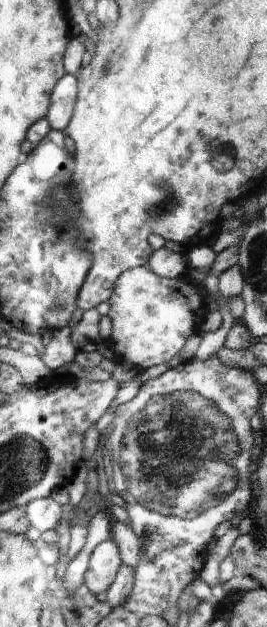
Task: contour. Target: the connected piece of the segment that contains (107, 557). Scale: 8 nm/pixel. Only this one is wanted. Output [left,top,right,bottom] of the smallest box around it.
[84,537,122,595]

